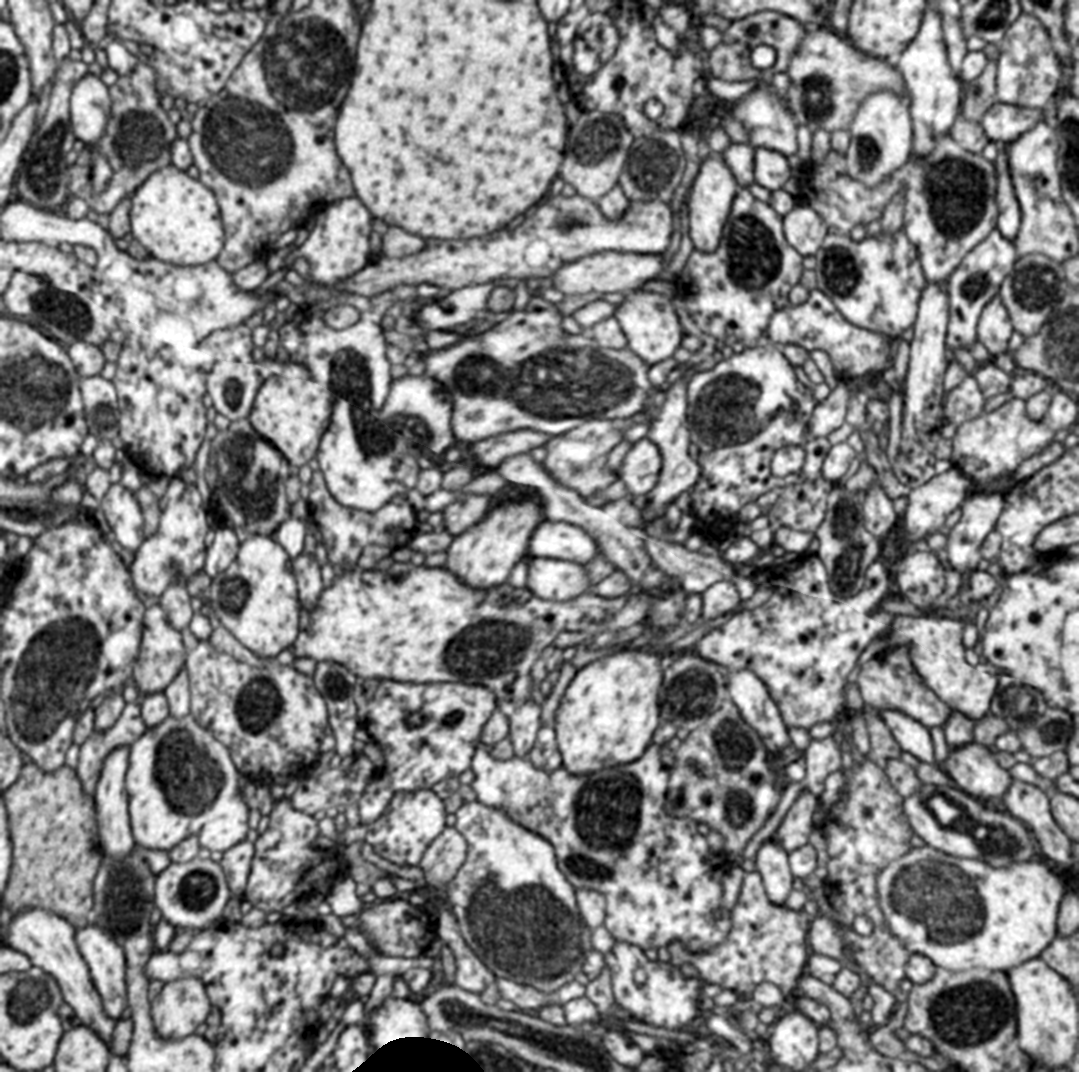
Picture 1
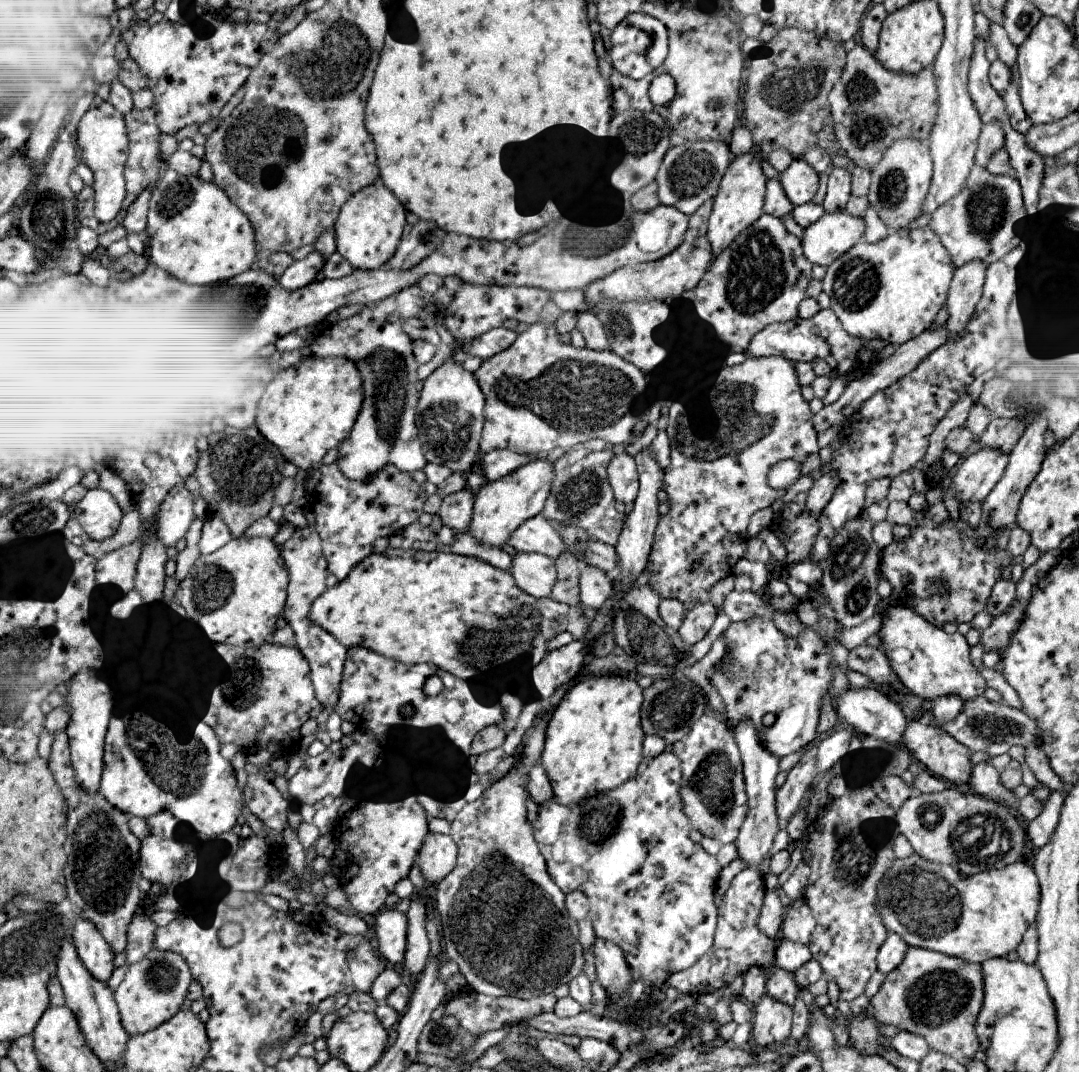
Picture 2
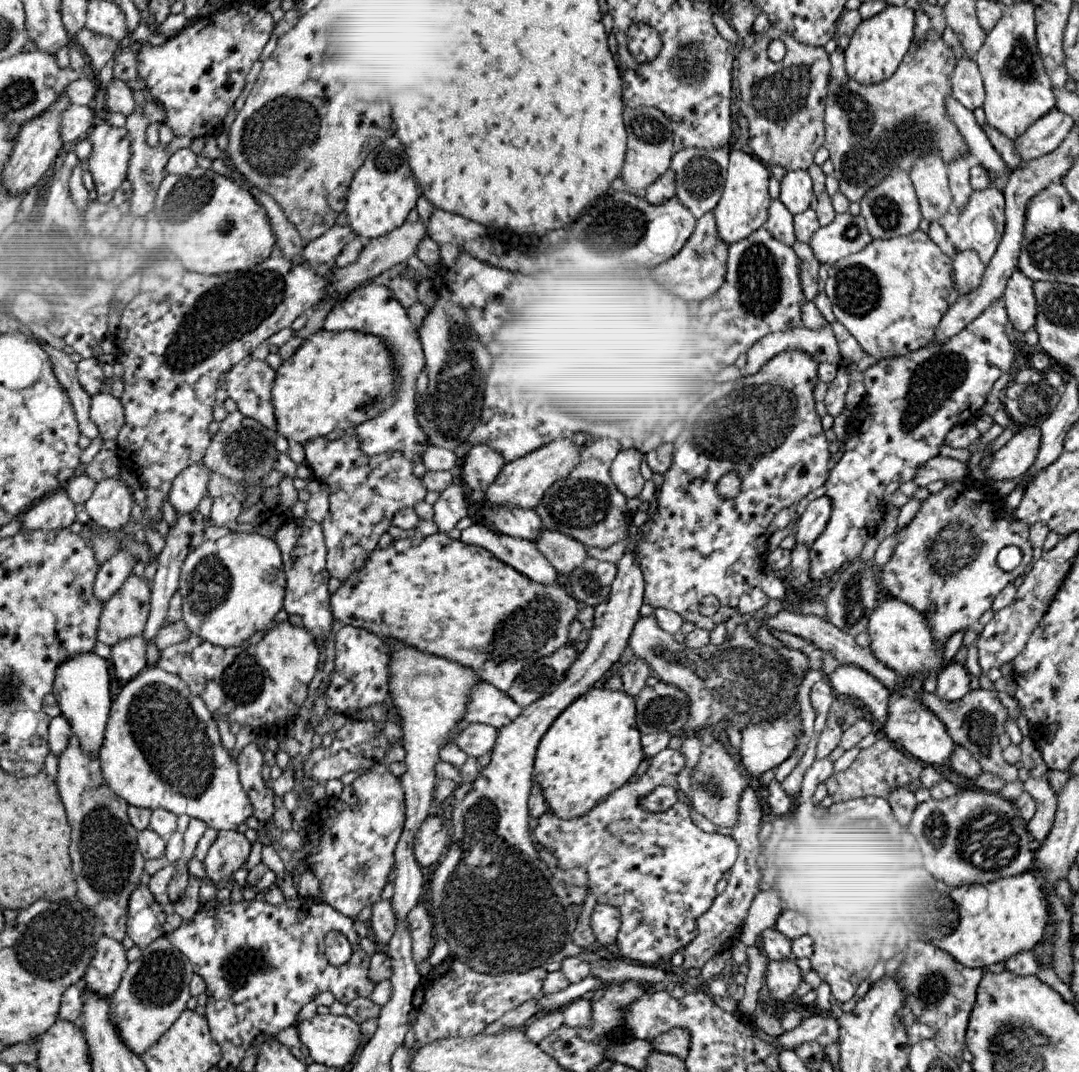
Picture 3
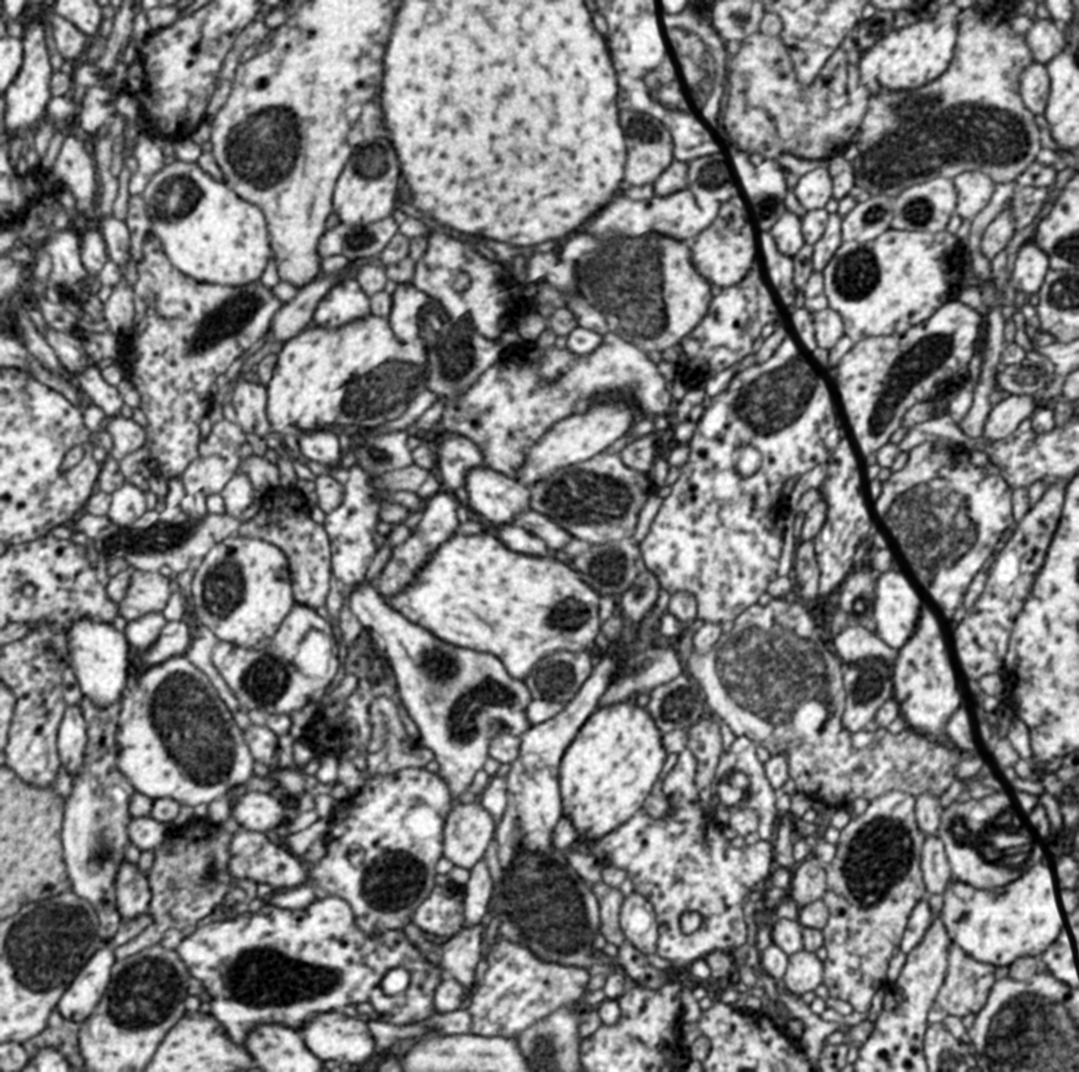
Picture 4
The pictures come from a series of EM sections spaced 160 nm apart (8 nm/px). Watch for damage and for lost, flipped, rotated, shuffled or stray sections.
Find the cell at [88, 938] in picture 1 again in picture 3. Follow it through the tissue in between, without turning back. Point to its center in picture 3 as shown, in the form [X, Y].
[110, 966]

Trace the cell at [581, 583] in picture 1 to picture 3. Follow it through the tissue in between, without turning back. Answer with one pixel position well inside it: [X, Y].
[520, 554]

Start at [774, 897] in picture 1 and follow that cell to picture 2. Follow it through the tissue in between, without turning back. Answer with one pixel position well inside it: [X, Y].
[754, 839]

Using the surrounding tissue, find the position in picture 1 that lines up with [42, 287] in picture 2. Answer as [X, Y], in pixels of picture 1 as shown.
[34, 256]

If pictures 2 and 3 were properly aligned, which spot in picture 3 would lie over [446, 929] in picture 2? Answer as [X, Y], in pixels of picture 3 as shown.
[432, 923]

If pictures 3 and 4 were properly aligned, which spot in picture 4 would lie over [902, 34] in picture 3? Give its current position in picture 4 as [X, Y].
[953, 34]

